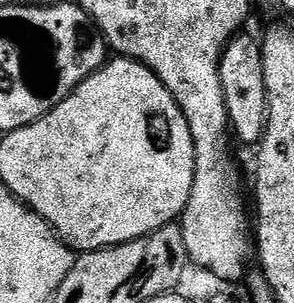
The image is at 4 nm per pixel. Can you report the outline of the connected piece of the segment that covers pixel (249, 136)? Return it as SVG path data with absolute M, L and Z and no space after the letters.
M238 33L228 42L220 58L220 80L222 93L228 110L231 130L244 143L259 144L264 137L264 126L268 123L268 94L262 69L261 40L252 35Z

